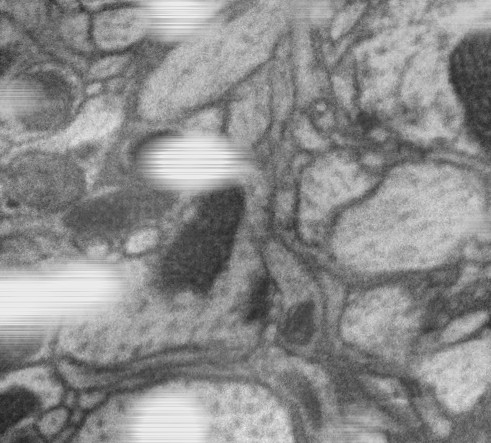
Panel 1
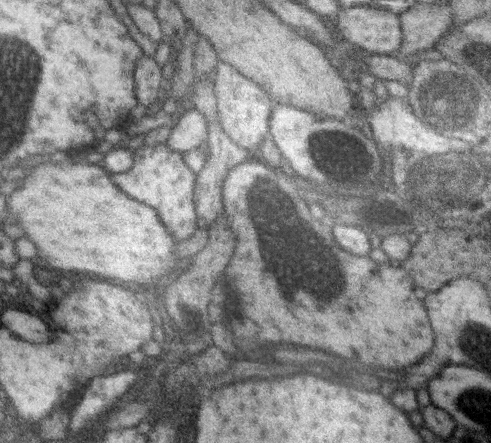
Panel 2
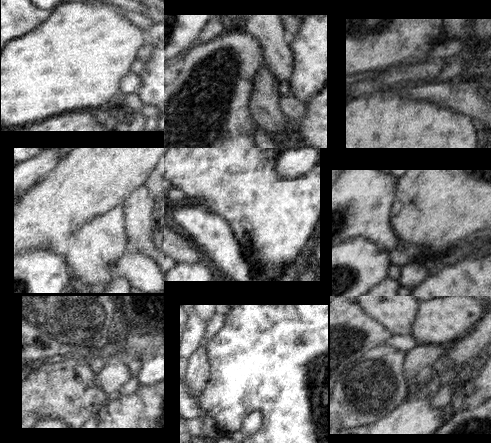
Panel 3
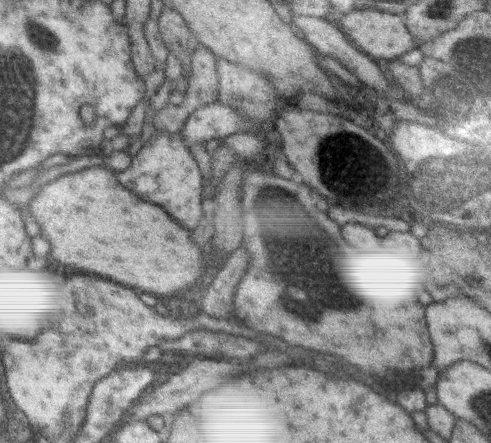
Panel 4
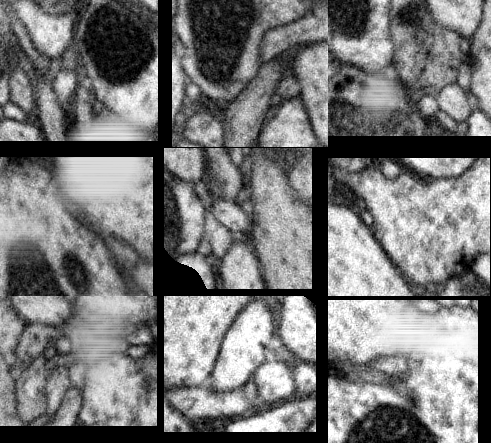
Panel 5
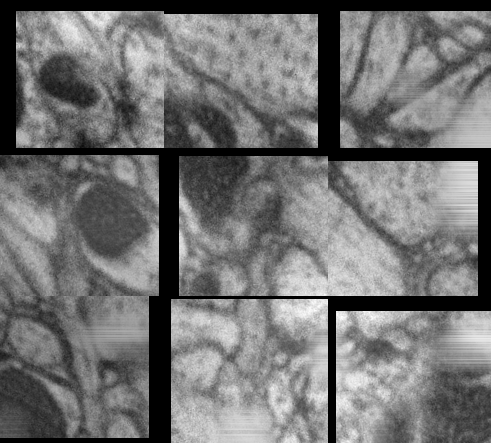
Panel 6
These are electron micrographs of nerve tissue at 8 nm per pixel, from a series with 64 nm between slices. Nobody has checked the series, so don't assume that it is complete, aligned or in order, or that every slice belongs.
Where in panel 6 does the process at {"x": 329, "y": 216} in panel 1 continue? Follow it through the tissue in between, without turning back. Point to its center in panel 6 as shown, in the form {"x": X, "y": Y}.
{"x": 301, "y": 303}

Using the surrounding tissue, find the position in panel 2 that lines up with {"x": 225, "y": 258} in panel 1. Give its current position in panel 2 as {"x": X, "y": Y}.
{"x": 265, "y": 258}

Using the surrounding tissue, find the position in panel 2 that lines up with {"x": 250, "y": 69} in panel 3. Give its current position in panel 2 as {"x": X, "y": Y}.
{"x": 239, "y": 202}

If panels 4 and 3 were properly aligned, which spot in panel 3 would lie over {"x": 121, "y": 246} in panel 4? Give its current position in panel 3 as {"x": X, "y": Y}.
{"x": 42, "y": 82}

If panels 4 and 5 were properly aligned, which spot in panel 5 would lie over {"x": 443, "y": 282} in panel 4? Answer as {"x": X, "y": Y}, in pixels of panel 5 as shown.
{"x": 441, "y": 51}

